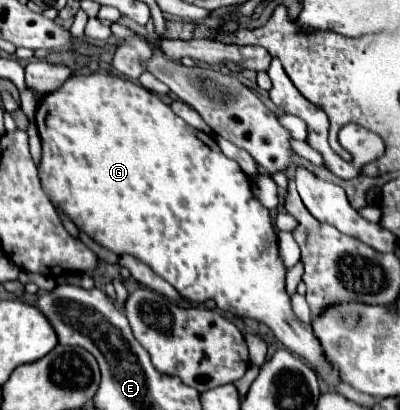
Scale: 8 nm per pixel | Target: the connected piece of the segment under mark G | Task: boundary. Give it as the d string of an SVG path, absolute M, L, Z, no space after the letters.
M74 74L70 76L58 90L42 96L42 100L38 102L36 108L36 116L34 122L38 126L40 138L42 138L42 156L40 156L40 164L38 164L38 176L40 176L40 184L44 194L48 196L48 200L52 202L52 206L60 212L64 212L78 230L86 232L94 242L98 242L102 248L122 256L122 254L130 254L142 262L146 262L160 278L164 278L168 284L172 284L184 298L188 298L190 302L202 304L204 300L214 300L218 310L224 312L232 312L238 318L254 318L266 326L270 326L270 330L276 334L276 338L294 354L302 356L306 362L312 364L312 368L326 380L326 384L330 388L334 388L334 384L340 382L338 374L334 374L334 370L330 370L330 362L326 362L322 358L322 348L318 346L318 338L314 338L314 332L310 330L310 324L300 322L290 306L290 296L286 294L284 288L284 262L280 258L280 250L278 250L278 236L276 236L276 228L272 224L272 216L270 210L264 208L260 204L260 200L256 200L254 192L252 192L252 180L244 174L244 170L238 166L238 162L226 158L222 154L222 150L218 148L214 136L208 136L200 130L194 130L192 126L188 126L180 116L176 116L172 112L172 108L168 104L164 104L156 94L152 94L150 90L142 88L140 84L120 78L120 76L112 76L112 74Z

